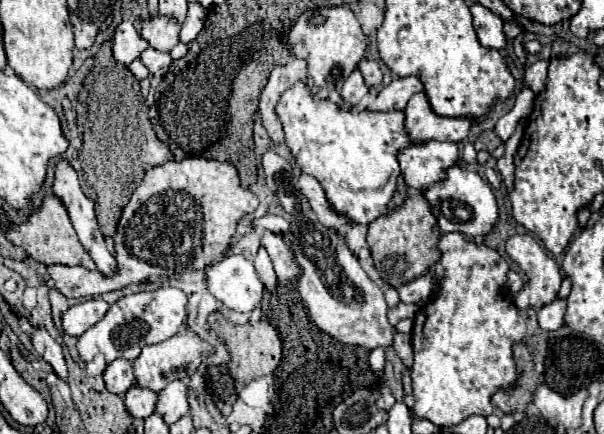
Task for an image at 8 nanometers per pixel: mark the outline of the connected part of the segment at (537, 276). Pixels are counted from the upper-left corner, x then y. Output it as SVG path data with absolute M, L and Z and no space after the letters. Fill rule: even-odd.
M530 234L512 236L506 242L506 252L528 276L528 286L514 294L514 304L520 310L538 310L558 298L562 282L560 268Z

